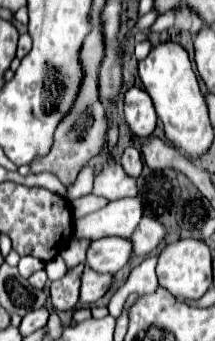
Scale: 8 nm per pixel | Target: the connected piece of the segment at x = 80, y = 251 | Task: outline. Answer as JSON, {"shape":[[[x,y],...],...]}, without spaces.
{"shape":[[[72,239],[67,245],[67,248],[60,251],[60,256],[64,259],[68,269],[80,263],[85,263],[86,252],[89,248],[91,241],[86,239],[76,240]]]}

